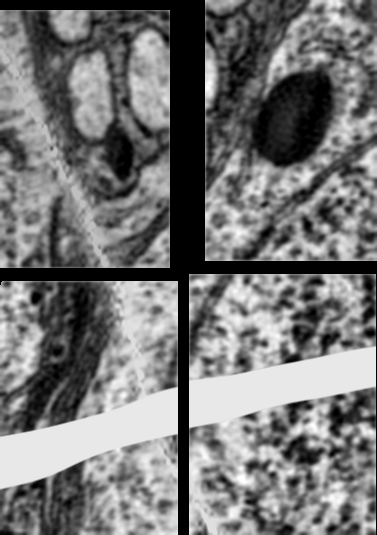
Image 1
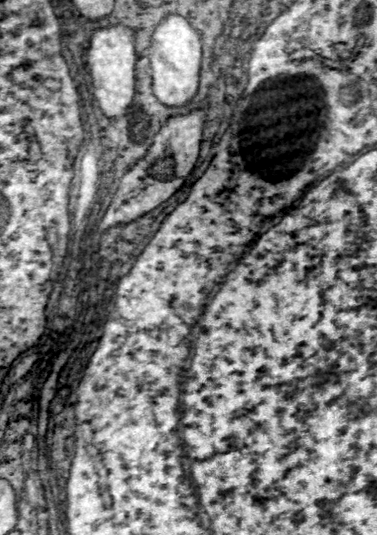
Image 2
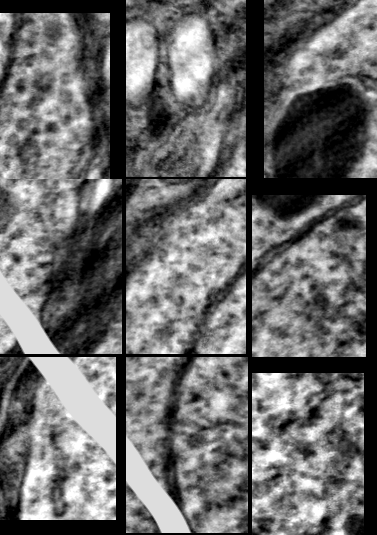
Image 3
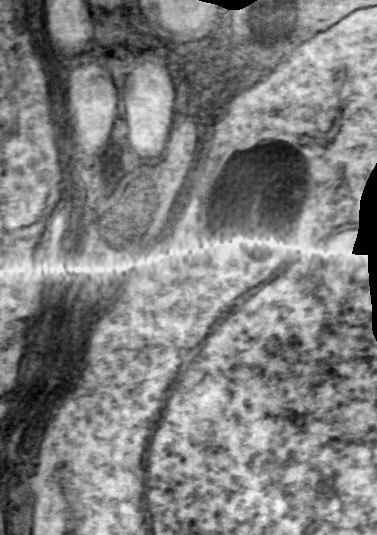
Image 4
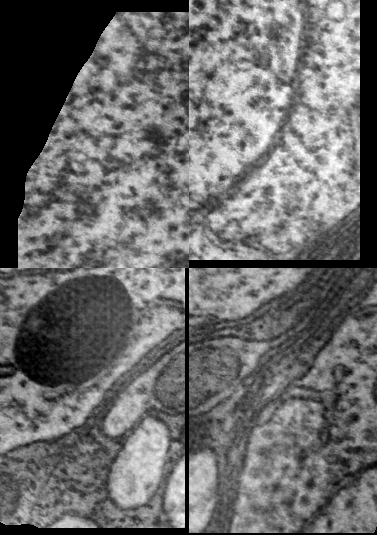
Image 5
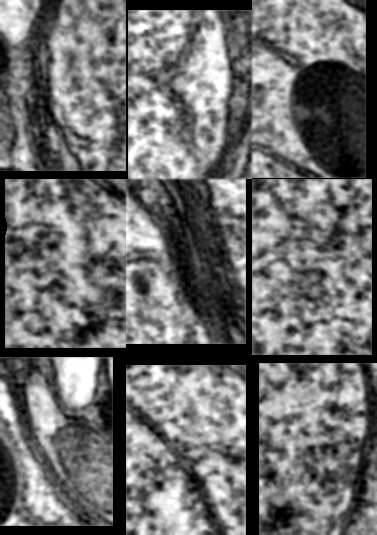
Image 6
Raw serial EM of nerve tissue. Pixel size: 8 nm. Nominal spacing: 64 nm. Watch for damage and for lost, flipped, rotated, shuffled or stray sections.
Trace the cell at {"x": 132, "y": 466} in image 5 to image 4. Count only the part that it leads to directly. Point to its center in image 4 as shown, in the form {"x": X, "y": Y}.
{"x": 149, "y": 91}

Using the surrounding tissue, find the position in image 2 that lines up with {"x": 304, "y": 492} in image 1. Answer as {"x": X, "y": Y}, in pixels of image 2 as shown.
{"x": 298, "y": 440}

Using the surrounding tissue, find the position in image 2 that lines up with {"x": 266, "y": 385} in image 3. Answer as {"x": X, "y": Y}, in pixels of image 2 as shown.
{"x": 276, "y": 353}

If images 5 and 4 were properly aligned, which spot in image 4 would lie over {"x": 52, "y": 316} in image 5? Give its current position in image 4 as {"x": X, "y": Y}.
{"x": 284, "y": 206}

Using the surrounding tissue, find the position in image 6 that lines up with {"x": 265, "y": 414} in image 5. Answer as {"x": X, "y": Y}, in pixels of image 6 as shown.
{"x": 55, "y": 109}

